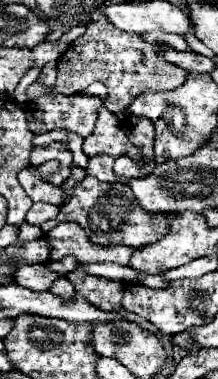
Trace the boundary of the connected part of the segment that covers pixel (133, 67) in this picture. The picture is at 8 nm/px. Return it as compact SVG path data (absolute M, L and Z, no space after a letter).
M100 18L92 24L88 24L88 30L84 36L74 40L68 50L60 56L58 60L58 78L54 84L54 92L46 90L40 82L34 82L26 90L28 102L34 102L38 96L48 96L48 94L78 94L84 92L92 82L102 82L108 88L108 96L104 100L104 106L112 112L118 114L126 110L136 96L140 96L144 90L176 90L184 80L186 72L182 68L176 68L174 64L168 64L160 52L156 50L158 44L150 44L136 36L134 32L120 32L120 28L108 24L108 20Z

